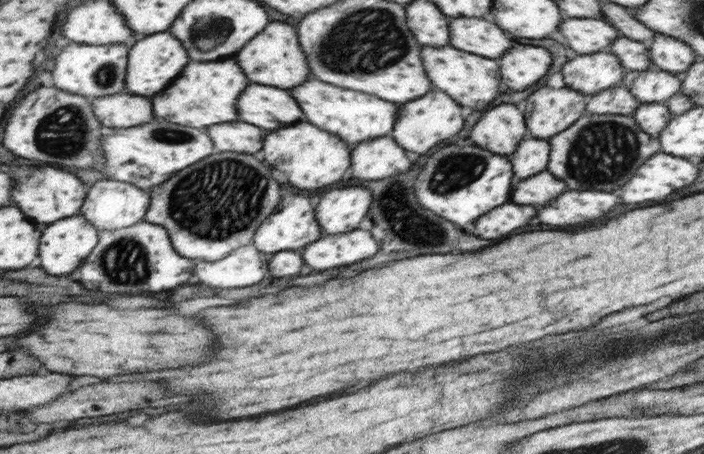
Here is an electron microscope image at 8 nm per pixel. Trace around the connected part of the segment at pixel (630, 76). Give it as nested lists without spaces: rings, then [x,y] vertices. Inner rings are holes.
[[[657,68],[626,70],[621,84],[641,103],[664,102],[681,90],[681,76]]]

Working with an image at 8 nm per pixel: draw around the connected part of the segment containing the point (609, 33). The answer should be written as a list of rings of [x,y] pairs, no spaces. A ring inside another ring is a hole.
[[[566,18],[566,28],[560,34],[578,55],[603,51],[620,36],[618,29],[602,18]]]

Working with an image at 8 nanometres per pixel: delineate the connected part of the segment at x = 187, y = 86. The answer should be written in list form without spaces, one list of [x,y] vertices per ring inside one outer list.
[[[234,60],[190,62],[190,68],[186,68],[186,76],[182,76],[178,84],[162,92],[162,96],[156,96],[154,102],[158,108],[158,116],[168,118],[170,122],[192,126],[192,128],[212,126],[212,124],[236,120],[238,116],[236,102],[246,86],[248,86],[248,80],[242,68]]]

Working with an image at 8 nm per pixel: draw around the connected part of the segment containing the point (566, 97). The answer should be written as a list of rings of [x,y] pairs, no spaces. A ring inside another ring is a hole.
[[[540,88],[526,100],[530,137],[550,140],[587,112],[588,96],[570,88]]]

